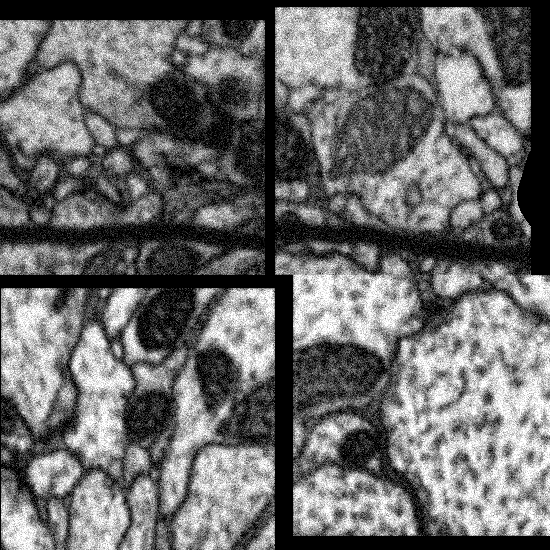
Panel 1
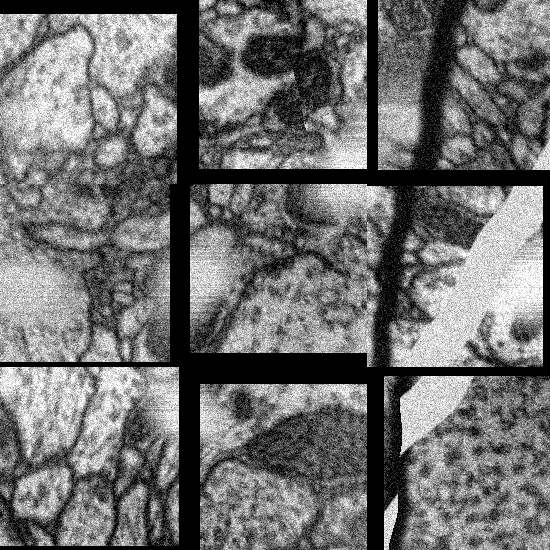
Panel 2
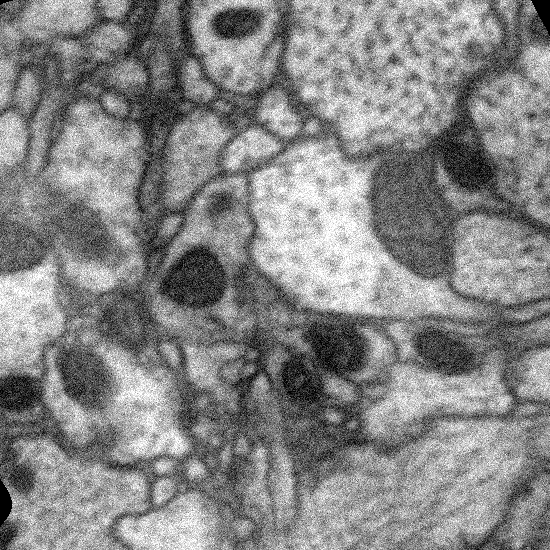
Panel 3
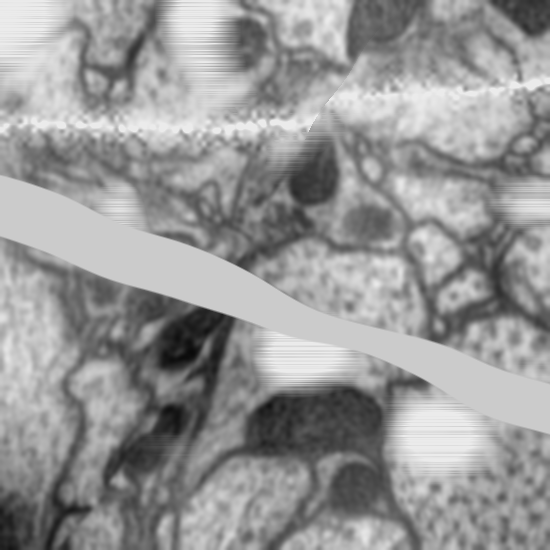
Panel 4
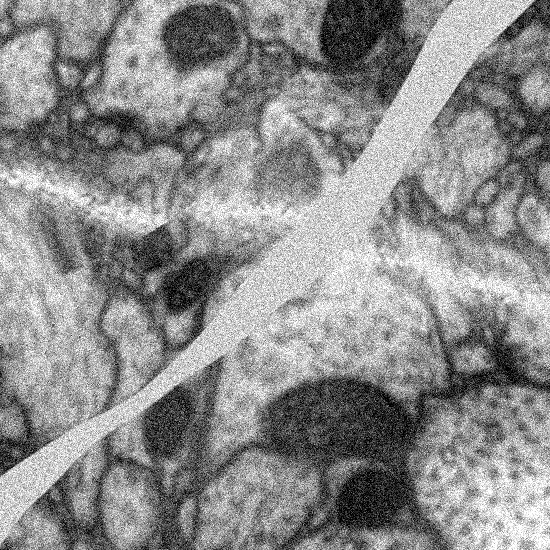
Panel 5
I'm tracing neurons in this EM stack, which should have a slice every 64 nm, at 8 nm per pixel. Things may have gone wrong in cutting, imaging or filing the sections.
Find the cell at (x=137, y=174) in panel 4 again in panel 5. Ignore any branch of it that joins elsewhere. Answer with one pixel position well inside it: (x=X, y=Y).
(x=120, y=166)

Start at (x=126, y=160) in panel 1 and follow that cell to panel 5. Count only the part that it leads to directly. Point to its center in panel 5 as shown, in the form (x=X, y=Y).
(x=79, y=113)

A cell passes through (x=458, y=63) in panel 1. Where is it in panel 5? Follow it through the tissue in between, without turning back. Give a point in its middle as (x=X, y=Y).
(x=540, y=89)

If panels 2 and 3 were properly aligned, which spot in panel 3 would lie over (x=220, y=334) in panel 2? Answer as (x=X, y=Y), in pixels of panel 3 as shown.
(x=341, y=319)

